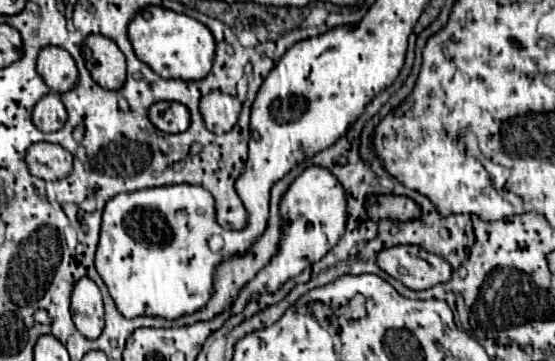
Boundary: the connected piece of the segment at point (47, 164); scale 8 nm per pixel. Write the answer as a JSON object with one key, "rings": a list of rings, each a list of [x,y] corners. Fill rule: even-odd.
{"rings":[[[34,143],[26,151],[26,165],[34,177],[44,181],[56,181],[72,171],[72,155],[60,145]]]}

